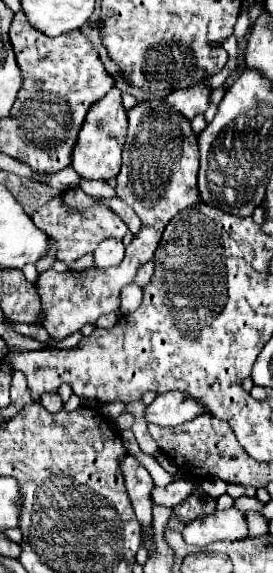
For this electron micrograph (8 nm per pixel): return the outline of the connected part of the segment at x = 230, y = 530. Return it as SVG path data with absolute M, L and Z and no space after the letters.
M217 510L205 518L189 522L183 530L183 538L193 546L207 546L217 540L247 538L247 518L241 510Z

